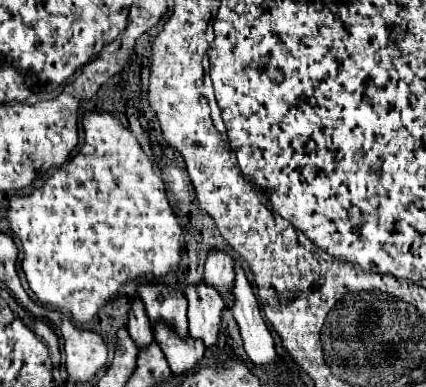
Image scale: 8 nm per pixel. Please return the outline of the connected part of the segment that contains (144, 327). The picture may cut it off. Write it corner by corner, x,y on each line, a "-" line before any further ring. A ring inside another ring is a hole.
135,298
131,302
131,310
129,310
129,322
127,322
127,330
131,334
131,338
135,340
135,344
147,346
149,342
153,342
153,330
151,330
151,322
149,316
145,312
145,306
141,302
141,298

